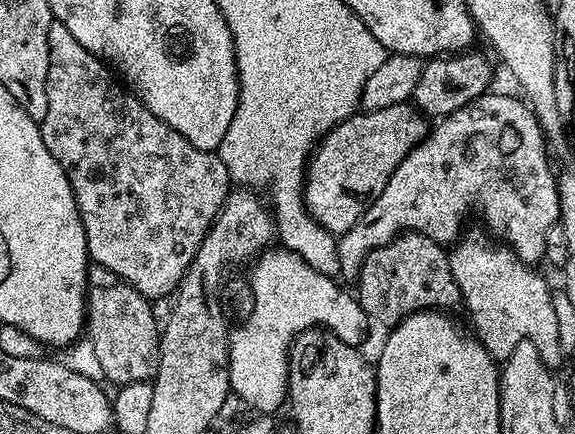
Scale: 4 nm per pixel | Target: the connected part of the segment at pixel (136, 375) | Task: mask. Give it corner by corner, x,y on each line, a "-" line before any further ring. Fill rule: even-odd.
96,264
88,267
85,275
85,285
87,287
85,292
85,300
87,303
87,334
93,337
93,354
97,357
97,366
105,373
105,378
109,382
114,382
114,387
120,388
136,382
148,382
157,377
157,369
159,368
159,360
161,359
161,330
159,329
159,318
153,315
150,299
145,298
135,288
131,288
131,284
127,284
119,276
115,276
115,272
111,272
111,268
103,268

